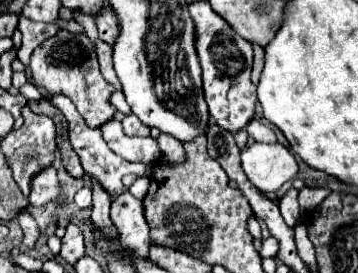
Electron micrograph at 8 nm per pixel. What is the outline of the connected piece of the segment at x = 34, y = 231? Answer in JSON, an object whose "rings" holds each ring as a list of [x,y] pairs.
{"rings":[[[26,209],[18,215],[18,221],[20,221],[20,227],[22,227],[22,231],[24,231],[24,243],[22,243],[22,249],[24,249],[24,251],[34,249],[38,237],[42,235],[38,223],[34,221],[34,217],[32,217]]]}

